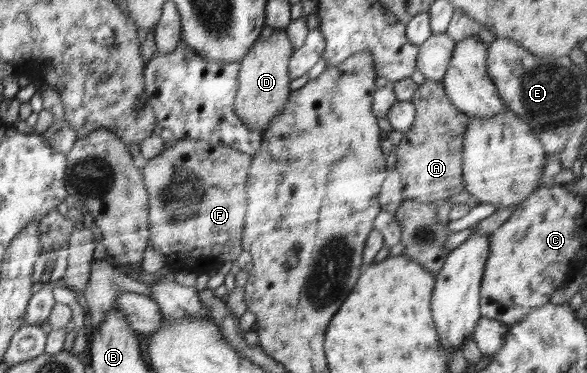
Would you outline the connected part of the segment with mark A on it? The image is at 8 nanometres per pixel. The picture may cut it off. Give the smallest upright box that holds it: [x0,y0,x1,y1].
[394,80,471,203]

